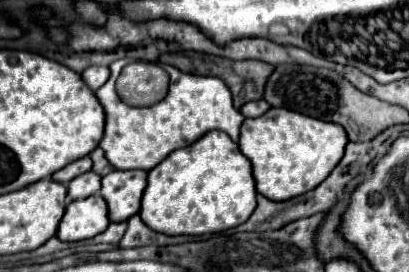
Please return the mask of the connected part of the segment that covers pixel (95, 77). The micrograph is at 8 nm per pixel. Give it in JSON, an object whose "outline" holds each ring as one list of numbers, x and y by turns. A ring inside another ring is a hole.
{"outline":[[87,67,81,73,81,77,91,91,97,91,109,79,109,69,107,67]]}

